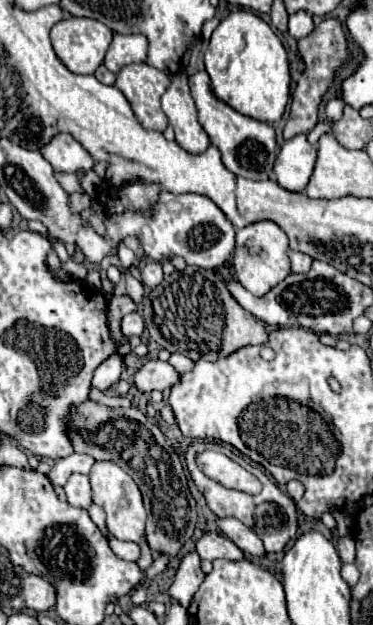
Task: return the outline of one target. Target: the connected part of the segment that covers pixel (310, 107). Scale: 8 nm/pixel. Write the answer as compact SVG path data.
M336 19L322 21L308 37L300 39L298 45L300 45L300 55L302 55L306 67L304 67L304 73L302 73L302 77L298 81L298 87L296 87L294 95L292 95L292 107L290 107L290 117L286 121L286 127L284 127L284 139L292 139L292 137L296 137L300 133L306 135L306 133L310 133L314 129L320 97L332 87L334 71L348 57L346 35L342 31L342 25Z

